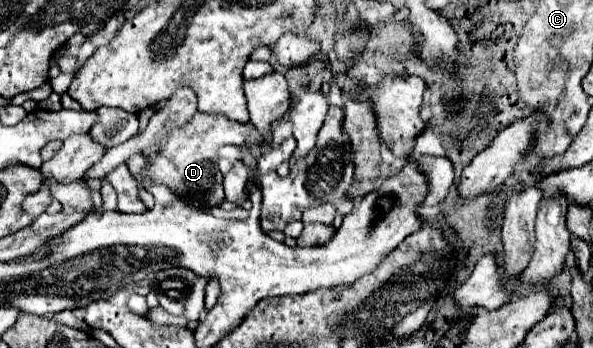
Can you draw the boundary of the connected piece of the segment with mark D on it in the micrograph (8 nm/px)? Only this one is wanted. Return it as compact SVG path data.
M195 113L193 119L185 123L183 127L171 129L167 141L161 145L155 157L147 159L147 165L137 179L141 201L149 193L145 183L151 183L151 185L167 185L189 207L193 207L193 203L201 207L203 211L211 207L219 207L225 201L225 195L223 195L223 183L221 183L223 175L217 169L217 149L221 145L231 145L231 143L237 143L241 147L261 145L261 135L251 123L243 125L237 121L229 121L221 115Z

